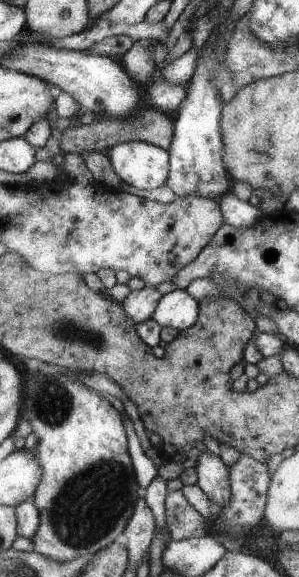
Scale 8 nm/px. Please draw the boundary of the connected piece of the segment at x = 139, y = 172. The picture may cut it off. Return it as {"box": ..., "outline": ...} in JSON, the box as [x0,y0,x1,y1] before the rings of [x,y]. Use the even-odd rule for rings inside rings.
{"box":[105,141,169,190],"outline":[[[127,141],[114,144],[105,152],[115,174],[125,185],[139,190],[153,190],[166,181],[169,174],[169,152],[155,145],[141,141]]]}

